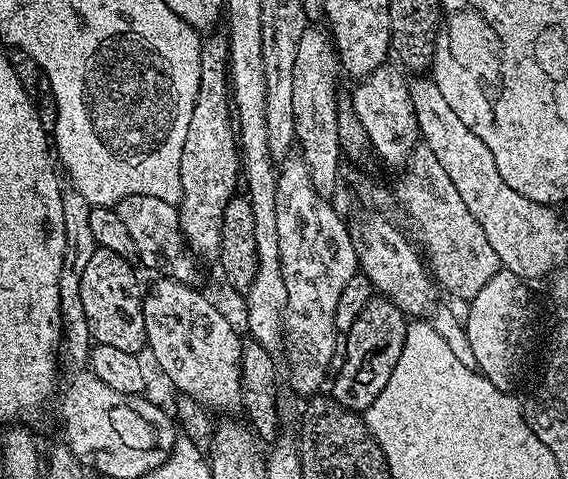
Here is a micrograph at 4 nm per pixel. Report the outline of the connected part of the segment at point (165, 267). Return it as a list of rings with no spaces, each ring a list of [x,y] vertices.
[[[130,195],[115,204],[114,208],[137,245],[138,262],[143,262],[151,271],[159,271],[155,273],[160,276],[176,279],[178,283],[194,284],[196,282],[196,260],[189,254],[176,204],[161,201],[161,197]]]

